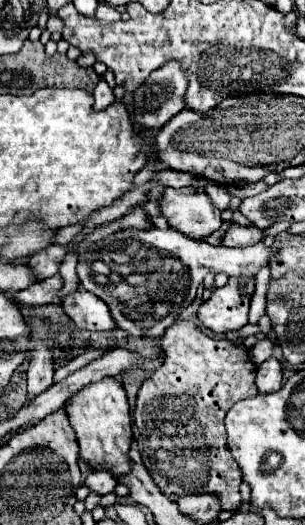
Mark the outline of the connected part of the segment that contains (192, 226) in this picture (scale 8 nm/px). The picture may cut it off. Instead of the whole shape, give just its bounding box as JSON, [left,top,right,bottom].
[157,187,221,241]

